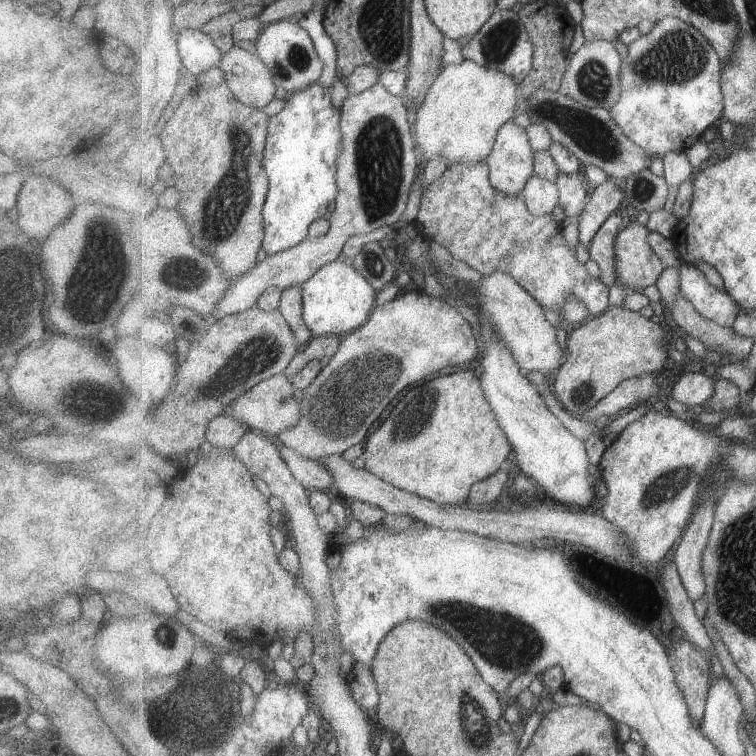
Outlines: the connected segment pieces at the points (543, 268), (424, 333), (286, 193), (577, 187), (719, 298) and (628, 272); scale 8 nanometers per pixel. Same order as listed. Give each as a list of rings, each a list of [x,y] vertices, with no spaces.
[[[487,161],[477,164],[451,165],[439,180],[429,184],[423,192],[417,220],[422,226],[425,238],[437,241],[459,260],[480,272],[483,276],[491,276],[495,272],[507,272],[515,277],[521,286],[525,287],[540,303],[542,307],[563,310],[563,304],[571,294],[575,294],[587,306],[592,315],[602,315],[610,307],[611,287],[604,284],[601,276],[589,275],[583,262],[577,260],[577,252],[569,248],[563,236],[563,224],[555,222],[551,214],[547,216],[533,216],[529,212],[527,202],[522,194],[505,194],[497,190],[490,180],[490,168]]]
[[[417,287],[400,291],[392,301],[376,306],[372,316],[353,333],[342,339],[335,356],[321,370],[311,386],[307,386],[301,401],[301,420],[297,426],[289,428],[278,439],[279,444],[289,446],[303,458],[319,461],[331,454],[343,454],[345,450],[365,440],[371,426],[379,420],[383,410],[403,388],[427,379],[431,372],[479,359],[477,336],[471,335],[471,324],[459,310],[449,302],[435,299],[421,292]]]
[[[318,82],[311,86],[305,88],[305,90],[298,91],[286,98],[285,106],[283,109],[270,117],[269,122],[269,136],[268,144],[264,152],[264,164],[267,174],[269,174],[269,185],[270,189],[268,192],[268,197],[264,206],[264,223],[265,223],[265,238],[264,244],[262,245],[262,250],[267,254],[267,256],[280,253],[281,251],[289,250],[297,244],[301,244],[305,239],[309,237],[309,227],[318,218],[328,216],[327,210],[329,210],[329,204],[332,202],[337,202],[337,196],[339,196],[339,186],[337,186],[337,158],[341,158],[341,150],[343,150],[343,132],[341,132],[341,118],[343,118],[342,106],[339,108],[334,108],[331,103],[331,93],[332,86],[325,88],[321,86]]]
[[[559,172],[557,184],[560,190],[560,206],[567,217],[579,216],[587,206],[588,190],[576,174]]]
[[[682,262],[679,292],[695,306],[699,314],[715,321],[723,328],[732,328],[741,310],[728,290],[720,290],[707,282],[703,272],[695,264]]]
[[[635,219],[619,232],[615,242],[617,283],[642,291],[655,284],[665,270],[667,264],[653,250],[649,234],[647,226]]]

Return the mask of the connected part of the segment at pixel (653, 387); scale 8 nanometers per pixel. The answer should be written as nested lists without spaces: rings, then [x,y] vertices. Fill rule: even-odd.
[[[658,373],[640,375],[624,380],[611,394],[605,396],[595,408],[591,408],[581,419],[593,424],[597,418],[606,415],[616,417],[618,412],[625,410],[631,404],[647,402],[647,398],[657,395],[659,384],[657,384]]]

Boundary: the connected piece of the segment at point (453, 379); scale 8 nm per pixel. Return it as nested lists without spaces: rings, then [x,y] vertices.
[[[473,370],[438,376],[411,388],[365,446],[365,468],[381,480],[437,504],[459,506],[466,506],[473,485],[492,480],[513,452]]]

